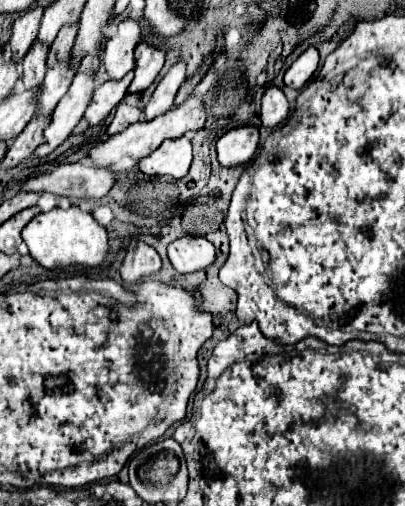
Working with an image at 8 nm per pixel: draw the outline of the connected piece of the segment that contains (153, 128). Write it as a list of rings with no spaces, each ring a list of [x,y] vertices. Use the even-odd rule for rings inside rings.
[[[191,94],[185,100],[185,104],[179,104],[179,106],[171,108],[169,112],[165,112],[165,114],[161,114],[161,116],[149,120],[149,122],[147,120],[135,122],[135,124],[131,124],[131,128],[125,128],[115,136],[109,136],[105,142],[101,142],[95,148],[91,148],[89,158],[93,160],[95,166],[113,166],[115,162],[119,162],[125,156],[141,160],[141,158],[149,156],[153,150],[157,150],[163,144],[163,140],[179,138],[179,136],[183,136],[187,132],[197,132],[197,130],[201,130],[205,126],[205,122],[207,122],[205,100],[199,94]]]

